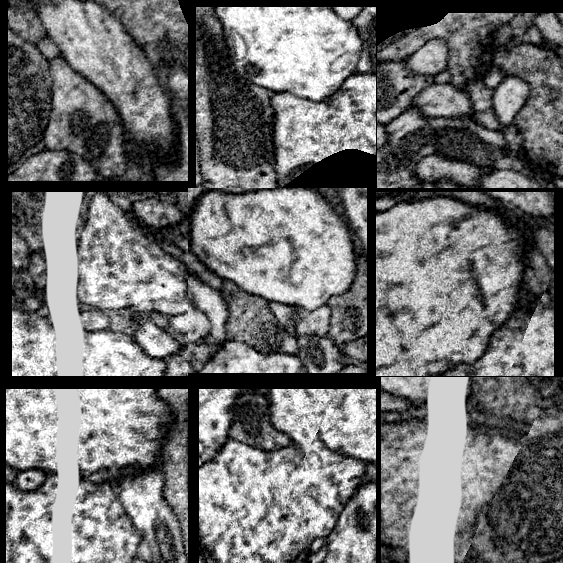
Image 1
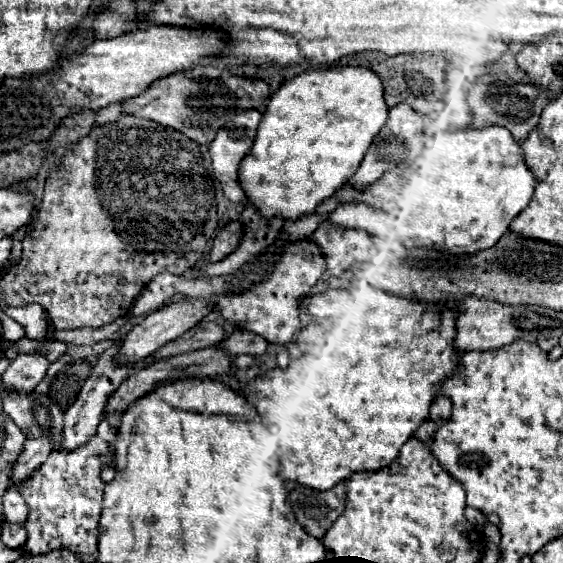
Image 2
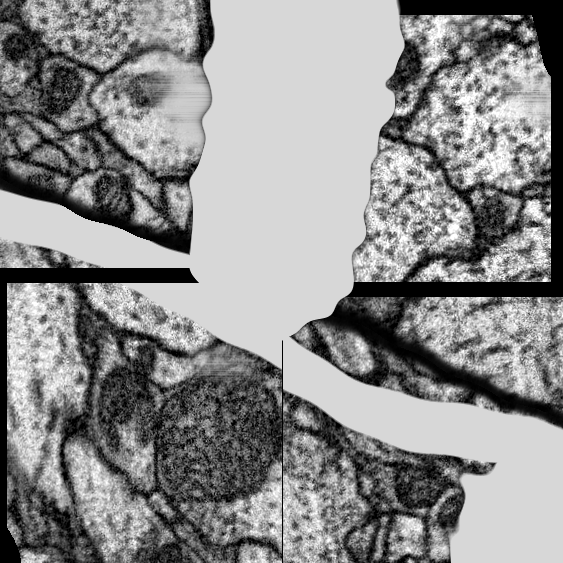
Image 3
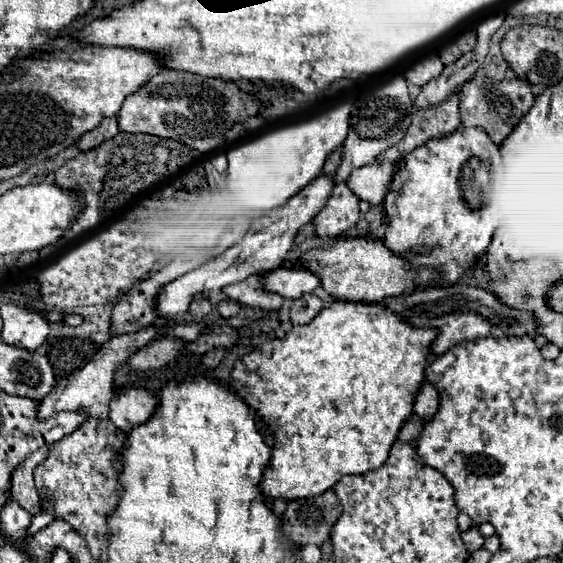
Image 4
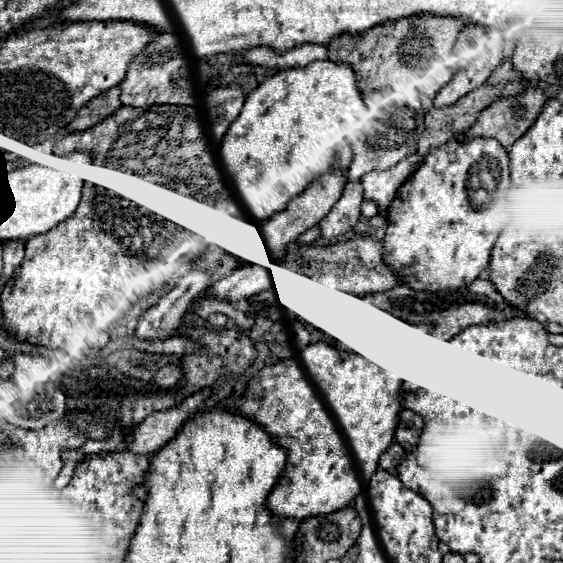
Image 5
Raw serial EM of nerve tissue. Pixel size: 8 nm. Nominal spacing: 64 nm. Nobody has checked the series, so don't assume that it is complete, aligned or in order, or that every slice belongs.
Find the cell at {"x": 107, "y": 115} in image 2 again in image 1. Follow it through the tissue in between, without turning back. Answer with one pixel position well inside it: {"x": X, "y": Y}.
{"x": 48, "y": 49}

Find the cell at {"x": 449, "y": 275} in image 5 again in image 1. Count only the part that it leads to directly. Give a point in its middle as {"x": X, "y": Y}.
{"x": 295, "y": 41}

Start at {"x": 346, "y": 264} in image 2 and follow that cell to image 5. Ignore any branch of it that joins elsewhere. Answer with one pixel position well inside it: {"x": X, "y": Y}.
{"x": 344, "y": 216}

